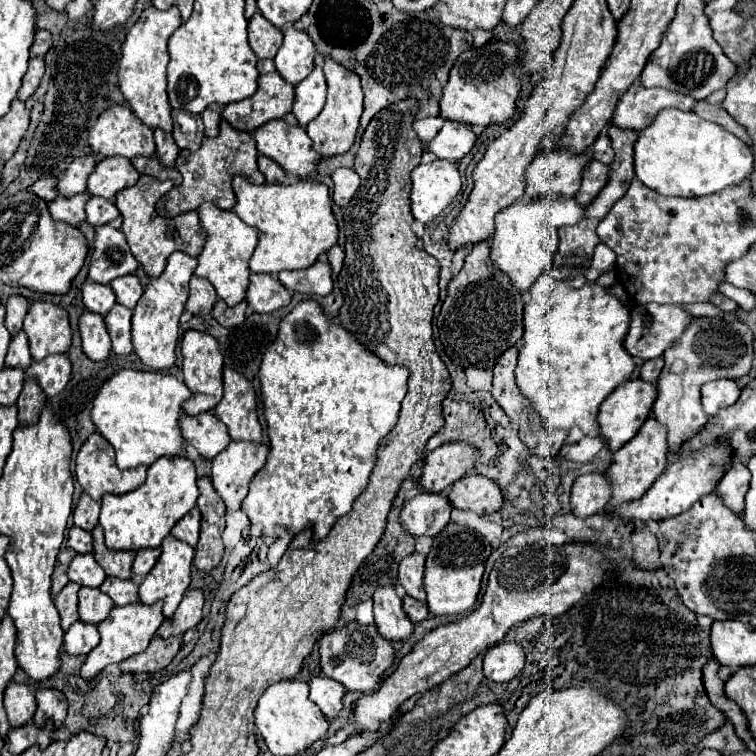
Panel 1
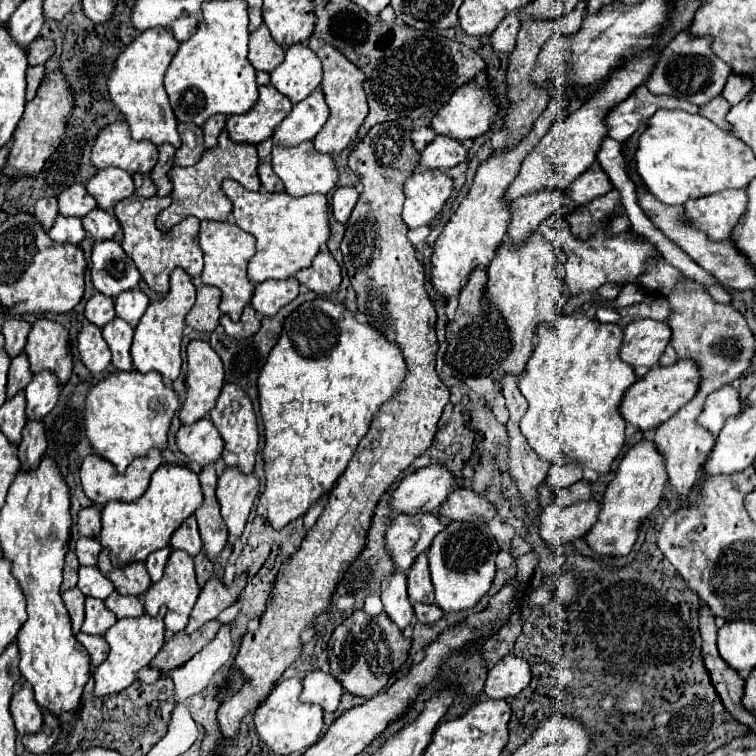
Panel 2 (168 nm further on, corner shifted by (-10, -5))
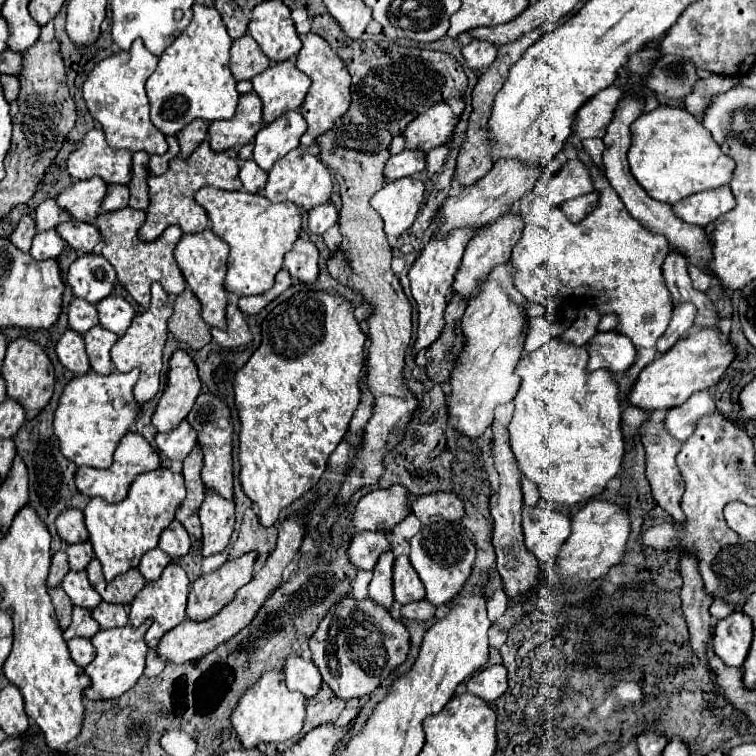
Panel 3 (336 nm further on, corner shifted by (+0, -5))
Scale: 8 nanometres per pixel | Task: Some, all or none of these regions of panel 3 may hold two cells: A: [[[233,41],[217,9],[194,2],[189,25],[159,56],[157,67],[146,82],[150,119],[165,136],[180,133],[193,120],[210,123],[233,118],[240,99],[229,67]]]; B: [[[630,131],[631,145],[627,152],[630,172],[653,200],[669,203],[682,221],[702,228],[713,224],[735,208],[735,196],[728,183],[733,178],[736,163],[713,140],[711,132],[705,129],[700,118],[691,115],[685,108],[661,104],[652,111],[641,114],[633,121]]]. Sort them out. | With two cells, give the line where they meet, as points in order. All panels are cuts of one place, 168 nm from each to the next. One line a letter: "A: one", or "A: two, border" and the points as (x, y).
A: one
B: two, border (727, 185), (723, 184), (701, 190), (695, 194), (685, 196), (671, 205)

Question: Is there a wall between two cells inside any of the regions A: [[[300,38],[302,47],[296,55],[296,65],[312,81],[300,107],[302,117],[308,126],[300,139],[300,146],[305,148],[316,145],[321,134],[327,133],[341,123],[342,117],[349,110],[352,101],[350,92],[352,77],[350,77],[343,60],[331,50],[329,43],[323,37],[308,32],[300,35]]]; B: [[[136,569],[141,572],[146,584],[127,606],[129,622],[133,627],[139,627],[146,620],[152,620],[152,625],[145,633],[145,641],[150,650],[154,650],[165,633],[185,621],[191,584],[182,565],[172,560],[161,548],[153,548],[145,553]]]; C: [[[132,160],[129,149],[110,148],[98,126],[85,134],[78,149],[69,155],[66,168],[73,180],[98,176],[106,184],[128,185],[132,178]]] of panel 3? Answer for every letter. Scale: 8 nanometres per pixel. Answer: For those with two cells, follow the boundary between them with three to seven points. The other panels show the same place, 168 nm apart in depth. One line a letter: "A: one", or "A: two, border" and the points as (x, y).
A: one
B: two, border (172, 561), (162, 569), (154, 580), (146, 582)
C: one

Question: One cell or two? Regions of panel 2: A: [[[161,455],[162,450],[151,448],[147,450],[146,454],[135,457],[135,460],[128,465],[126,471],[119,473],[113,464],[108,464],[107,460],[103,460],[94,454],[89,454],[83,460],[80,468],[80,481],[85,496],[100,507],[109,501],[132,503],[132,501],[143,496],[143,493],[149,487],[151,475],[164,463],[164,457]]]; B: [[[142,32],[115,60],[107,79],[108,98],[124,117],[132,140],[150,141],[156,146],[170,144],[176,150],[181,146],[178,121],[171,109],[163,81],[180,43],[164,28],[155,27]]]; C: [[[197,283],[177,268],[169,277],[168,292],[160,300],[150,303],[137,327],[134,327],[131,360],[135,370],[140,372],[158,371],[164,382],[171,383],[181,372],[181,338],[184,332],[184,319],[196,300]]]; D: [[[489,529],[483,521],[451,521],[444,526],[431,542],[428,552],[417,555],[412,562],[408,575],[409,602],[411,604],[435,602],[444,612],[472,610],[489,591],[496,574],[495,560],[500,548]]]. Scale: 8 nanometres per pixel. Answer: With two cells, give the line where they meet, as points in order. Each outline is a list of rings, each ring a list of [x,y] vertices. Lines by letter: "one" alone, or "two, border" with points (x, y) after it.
A: one
B: one
C: one
D: two, border (426, 552), (430, 577), (434, 601)

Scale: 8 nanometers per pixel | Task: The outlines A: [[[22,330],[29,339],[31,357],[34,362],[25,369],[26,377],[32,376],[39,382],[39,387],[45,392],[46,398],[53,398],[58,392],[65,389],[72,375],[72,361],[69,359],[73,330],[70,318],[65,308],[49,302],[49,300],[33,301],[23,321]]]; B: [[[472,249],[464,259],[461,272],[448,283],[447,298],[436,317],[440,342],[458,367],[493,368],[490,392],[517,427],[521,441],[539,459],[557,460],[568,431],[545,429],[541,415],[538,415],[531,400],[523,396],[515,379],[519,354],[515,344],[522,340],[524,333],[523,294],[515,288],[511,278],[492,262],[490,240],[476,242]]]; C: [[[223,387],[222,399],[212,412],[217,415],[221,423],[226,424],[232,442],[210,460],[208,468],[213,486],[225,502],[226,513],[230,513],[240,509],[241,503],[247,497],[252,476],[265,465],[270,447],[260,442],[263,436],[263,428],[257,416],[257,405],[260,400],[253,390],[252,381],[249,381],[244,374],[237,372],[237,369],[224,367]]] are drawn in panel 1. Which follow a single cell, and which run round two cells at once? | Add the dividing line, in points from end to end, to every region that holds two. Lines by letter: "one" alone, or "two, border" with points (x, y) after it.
A: two, border (67, 353), (52, 353), (40, 360), (34, 361)
B: two, border (514, 346), (509, 347), (496, 360), (494, 367)
C: two, border (232, 440), (246, 440), (259, 441)

